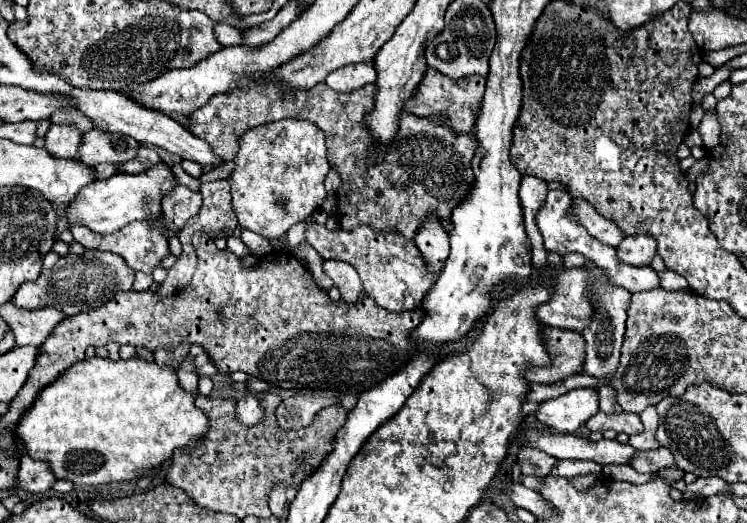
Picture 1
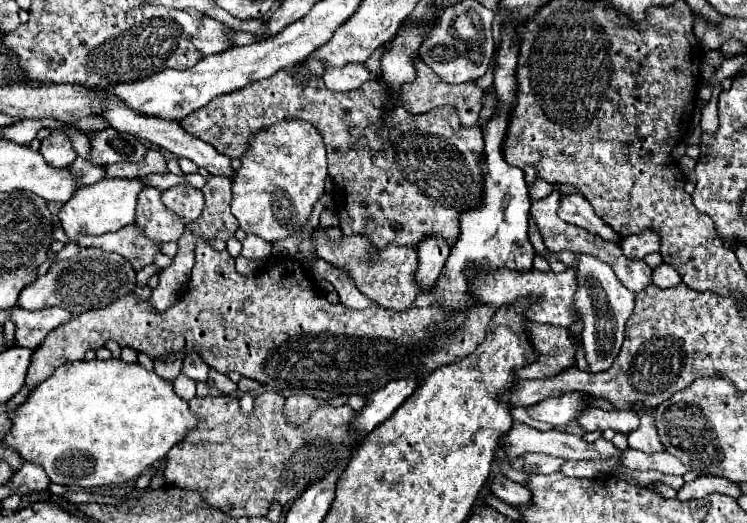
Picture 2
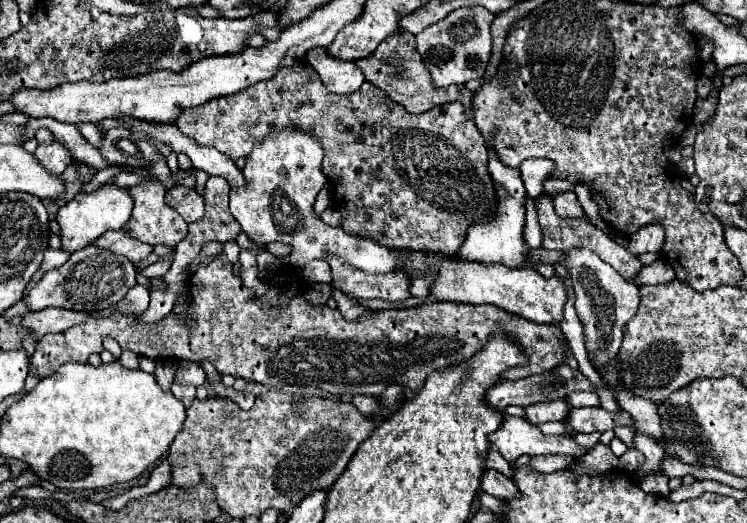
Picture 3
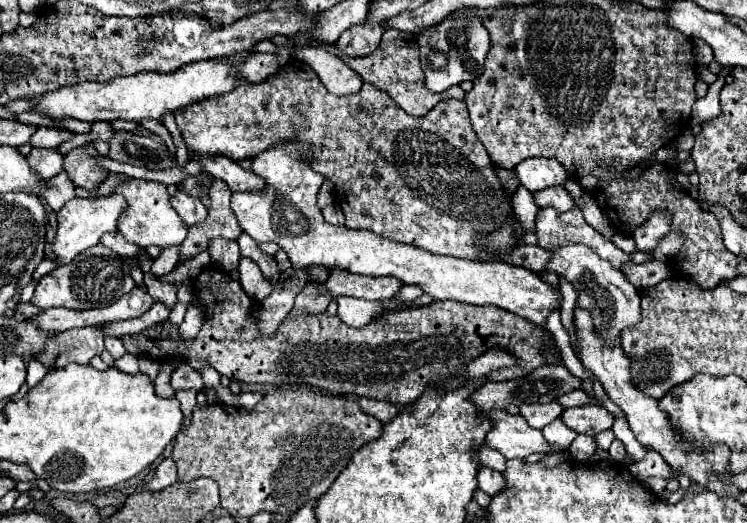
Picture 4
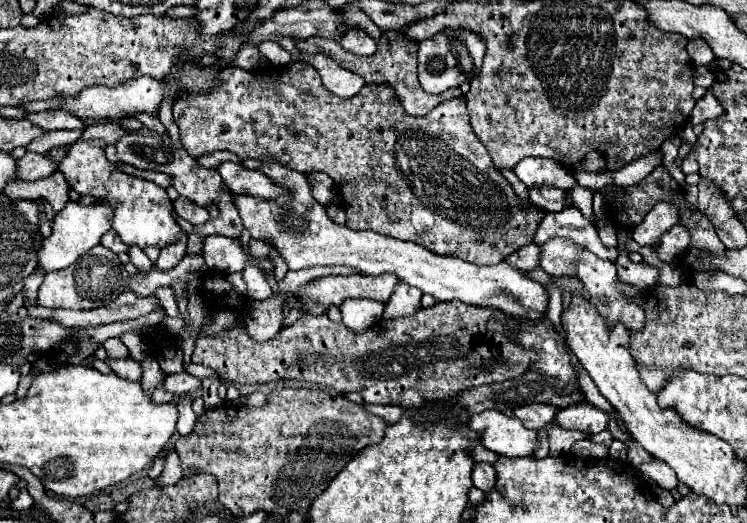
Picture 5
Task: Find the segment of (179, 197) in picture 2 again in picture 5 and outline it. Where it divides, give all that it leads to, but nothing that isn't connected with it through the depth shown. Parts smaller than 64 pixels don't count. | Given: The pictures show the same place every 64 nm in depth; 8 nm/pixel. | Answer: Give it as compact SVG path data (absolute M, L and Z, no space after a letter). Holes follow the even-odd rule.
M178 198L176 202L172 202L174 204L174 210L176 210L176 214L180 216L180 218L184 218L184 220L188 220L190 224L202 224L202 222L206 222L208 218L210 218L210 214L208 214L208 210L206 208L202 208L202 206L198 206L196 202L190 202L188 198Z

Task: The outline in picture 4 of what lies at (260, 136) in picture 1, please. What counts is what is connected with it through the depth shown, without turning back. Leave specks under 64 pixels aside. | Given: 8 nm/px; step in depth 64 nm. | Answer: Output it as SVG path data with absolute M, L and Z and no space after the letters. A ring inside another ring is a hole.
M278 142L252 158L250 172L260 176L266 182L266 186L264 190L254 190L254 192L232 192L232 212L236 214L236 220L242 226L242 230L250 234L256 242L276 242L288 254L292 268L306 268L310 264L320 264L326 268L340 266L344 270L350 270L354 274L364 274L364 276L396 276L406 284L418 284L434 300L456 300L456 302L480 304L480 306L492 304L492 306L504 308L540 326L544 326L550 312L558 310L562 304L560 290L544 282L540 274L528 268L514 266L510 262L496 262L496 260L478 262L478 260L464 260L464 258L454 258L454 256L438 256L438 254L420 250L416 246L384 240L370 230L350 230L344 226L326 224L317 206L317 194L324 182L324 176L314 172L312 168L310 146L304 146L300 142Z

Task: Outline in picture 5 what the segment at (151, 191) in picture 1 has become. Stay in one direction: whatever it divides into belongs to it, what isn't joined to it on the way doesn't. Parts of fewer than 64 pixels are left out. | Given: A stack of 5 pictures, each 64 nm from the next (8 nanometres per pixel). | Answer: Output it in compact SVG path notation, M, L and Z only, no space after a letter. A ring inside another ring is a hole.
M70 200L56 214L54 224L52 224L52 234L42 242L38 266L44 268L46 272L68 268L78 256L82 256L86 250L100 244L100 238L102 238L104 232L112 230L112 216L114 216L114 208L110 204L106 204L106 202L96 202L96 204L84 206L80 202Z

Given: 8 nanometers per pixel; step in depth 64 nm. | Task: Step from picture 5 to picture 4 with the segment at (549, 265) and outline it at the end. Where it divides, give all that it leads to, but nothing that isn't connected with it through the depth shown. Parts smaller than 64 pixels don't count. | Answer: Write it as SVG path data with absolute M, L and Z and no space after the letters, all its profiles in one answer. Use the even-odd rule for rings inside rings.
M564 244L564 246L556 248L554 258L546 264L546 270L566 276L566 280L574 284L574 288L578 292L578 306L590 312L596 334L600 334L600 338L604 342L608 342L608 344L616 342L620 332L626 326L632 326L640 320L640 294L638 294L636 286L632 286L620 270L616 270L610 262L602 260L588 246Z

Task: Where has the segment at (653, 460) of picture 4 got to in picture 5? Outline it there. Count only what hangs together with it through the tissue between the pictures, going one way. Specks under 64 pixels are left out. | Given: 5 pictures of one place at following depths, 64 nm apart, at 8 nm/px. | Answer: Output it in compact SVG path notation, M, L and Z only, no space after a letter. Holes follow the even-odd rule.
M652 458L650 462L642 462L638 466L638 472L642 474L642 478L646 480L654 480L660 488L664 490L672 490L674 486L678 486L678 478L676 474L670 470L670 466L666 466L662 460Z

